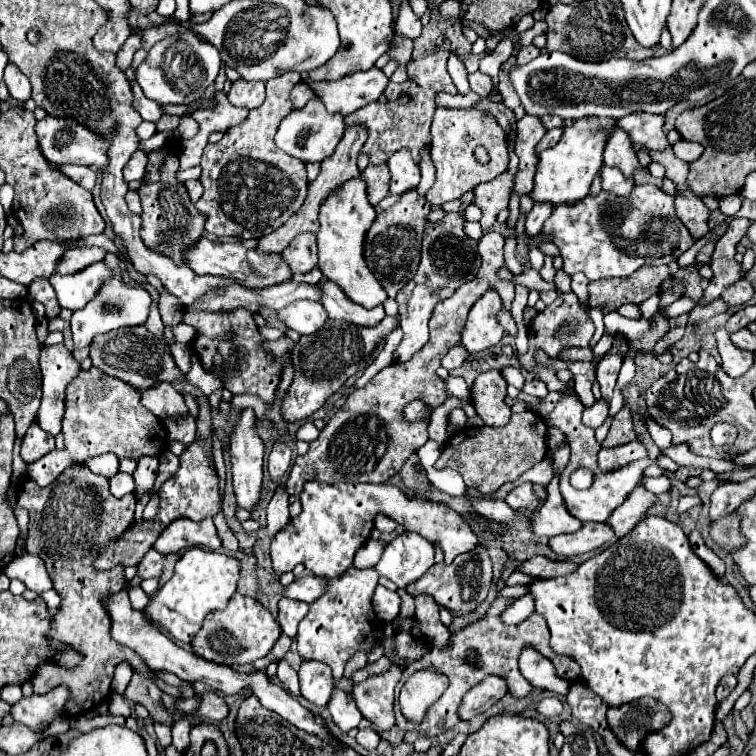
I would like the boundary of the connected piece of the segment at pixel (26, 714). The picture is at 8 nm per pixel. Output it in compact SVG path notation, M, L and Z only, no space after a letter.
M56 686L48 694L30 698L22 698L12 706L12 718L34 732L42 732L44 726L50 726L58 716L64 714L66 702L70 700L70 692L66 686Z

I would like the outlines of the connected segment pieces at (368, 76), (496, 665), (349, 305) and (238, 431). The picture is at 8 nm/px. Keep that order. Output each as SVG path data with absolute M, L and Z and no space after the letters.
M370 68L366 72L354 72L350 76L344 76L342 80L336 82L308 82L308 84L324 100L328 112L340 112L346 116L378 100L384 94L388 82L390 80L384 76L382 70Z
M533 612L524 622L520 624L514 624L514 626L506 626L502 624L496 616L490 616L490 618L482 618L458 632L452 632L450 640L446 646L434 646L430 652L426 652L426 656L422 656L422 660L416 660L412 662L404 674L402 674L402 680L398 683L398 698L400 690L404 685L404 682L416 672L416 670L422 670L422 668L428 668L428 666L436 666L438 670L442 670L450 684L448 684L448 690L442 694L442 698L430 706L428 710L428 716L420 722L420 724L412 724L408 722L402 714L400 714L400 708L398 700L394 702L394 714L396 714L396 726L402 728L402 730L412 730L412 732L420 732L428 738L432 736L440 736L442 732L450 730L458 720L458 702L462 702L462 696L474 688L476 684L480 684L486 676L490 674L500 674L508 680L508 686L510 686L510 692L516 696L516 698L522 698L522 696L528 696L532 686L528 680L522 678L520 670L518 670L518 652L522 650L522 646L526 644L532 644L536 650L540 650L546 658L550 658L556 666L556 672L558 676L562 676L564 680L580 680L580 666L570 658L570 656L558 656L556 652L550 652L550 632L548 632L548 626L546 626L546 620L541 615Z
M326 280L322 282L322 300L320 300L328 312L330 318L334 320L346 320L356 326L374 326L378 324L386 314L384 306L374 306L374 308L362 308L360 304L354 304L342 288L338 288L334 282Z
M250 408L240 412L240 420L230 440L230 454L232 454L234 494L238 506L252 512L262 498L264 444L256 434L254 410Z

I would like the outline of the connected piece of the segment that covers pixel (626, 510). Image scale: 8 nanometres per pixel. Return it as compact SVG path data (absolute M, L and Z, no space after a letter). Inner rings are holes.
M638 486L626 498L626 502L612 512L612 516L606 522L610 526L614 526L616 538L622 538L622 536L626 536L628 532L634 530L634 526L638 524L638 520L642 520L642 518L648 516L648 510L656 502L658 502L658 496L654 492L646 490L644 486Z

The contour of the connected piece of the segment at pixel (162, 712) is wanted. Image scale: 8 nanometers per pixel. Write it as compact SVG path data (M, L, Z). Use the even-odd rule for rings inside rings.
M132 674L132 680L124 692L124 696L132 702L140 702L148 708L150 716L154 716L152 720L154 722L160 722L160 724L168 724L168 726L174 726L174 716L166 710L166 706L162 704L162 690L156 686L154 680L148 680L148 678L142 678L140 674Z

